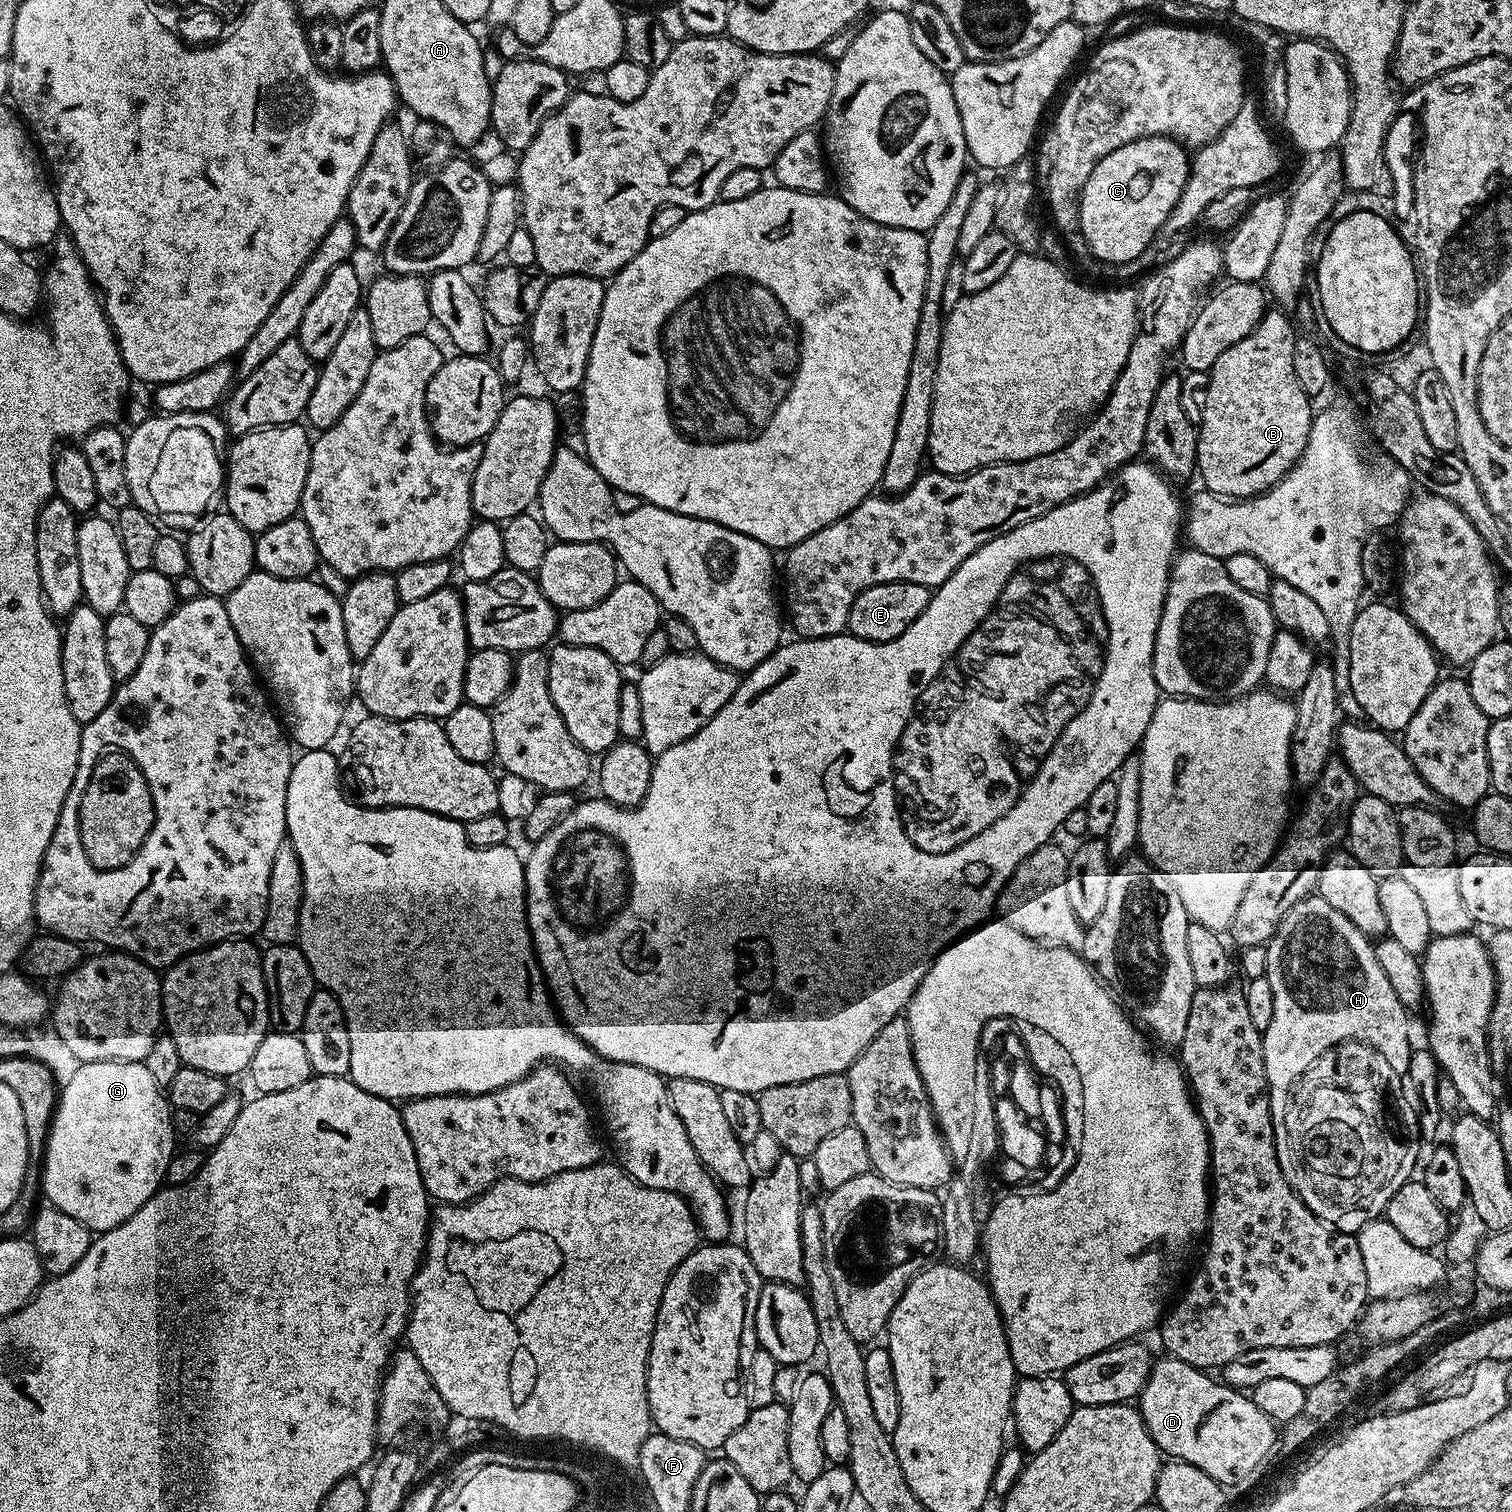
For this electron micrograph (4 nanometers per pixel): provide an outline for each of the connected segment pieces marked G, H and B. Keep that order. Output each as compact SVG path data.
M89 1060L77 1068L80 1069L65 1082L64 1089L59 1089L55 1102L42 1163L42 1192L45 1197L48 1195L47 1203L99 1234L126 1222L160 1191L178 1137L172 1130L168 1097L141 1061Z
M1318 894L1307 896L1305 900L1299 900L1294 906L1290 906L1290 910L1276 927L1276 932L1266 947L1268 950L1266 975L1270 982L1270 990L1274 990L1274 1018L1270 1018L1270 1026L1262 1035L1264 1037L1264 1065L1268 1079L1268 1101L1272 1107L1272 1124L1280 1124L1280 1112L1284 1112L1284 1088L1288 1088L1288 1084L1292 1084L1292 1076L1296 1076L1296 1072L1300 1072L1300 1068L1304 1068L1304 1064L1308 1064L1308 1060L1312 1060L1312 1056L1316 1056L1316 1052L1320 1052L1320 1048L1328 1048L1328 1044L1332 1044L1332 1040L1344 1040L1344 1036L1364 1036L1364 1040L1372 1040L1372 1044L1378 1045L1380 1052L1384 1052L1384 1056L1388 1056L1388 1060L1392 1060L1392 1068L1400 1068L1407 1073L1408 1059L1412 1057L1414 1051L1413 1045L1408 1045L1409 1013L1402 1006L1402 1002L1398 1002L1398 994L1394 994L1394 986L1390 986L1390 978L1386 978L1386 974L1382 974L1382 966L1378 966L1373 941L1365 936L1362 930L1358 930L1358 926L1354 926L1354 922L1350 922L1350 918L1346 918L1346 914L1334 910L1334 906L1330 906L1330 902L1326 902L1326 898L1322 898Z
M1273 310L1265 311L1264 316L1258 322L1258 326L1253 332L1246 334L1246 338L1242 338L1242 342L1230 346L1230 350L1223 352L1222 358L1218 358L1218 362L1214 362L1211 372L1207 373L1206 376L1206 380L1208 380L1208 389L1204 392L1204 409L1200 412L1200 420L1198 416L1196 471L1199 479L1204 479L1203 487L1207 489L1207 491L1213 492L1216 496L1231 498L1233 500L1247 500L1250 496L1261 496L1263 492L1269 492L1270 489L1273 488L1273 486L1277 484L1297 462L1299 462L1300 455L1304 453L1304 447L1308 441L1312 417L1314 415L1314 407L1312 408L1313 401L1304 393L1302 386L1298 386L1298 378L1294 378L1294 342L1298 338L1298 332L1287 311L1272 311Z

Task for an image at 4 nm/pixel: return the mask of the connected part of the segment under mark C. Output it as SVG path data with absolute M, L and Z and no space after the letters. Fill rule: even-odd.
M1143 136L1140 140L1130 142L1126 146L1118 146L1090 174L1086 186L1080 191L1078 215L1080 232L1088 244L1088 252L1108 264L1132 264L1150 246L1152 239L1158 235L1162 222L1174 210L1178 198L1188 181L1190 156L1185 145L1170 136Z

